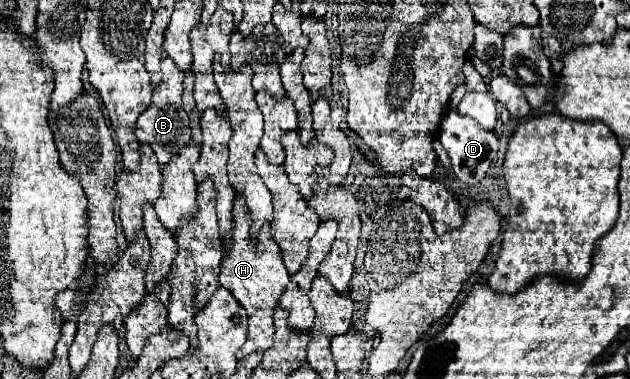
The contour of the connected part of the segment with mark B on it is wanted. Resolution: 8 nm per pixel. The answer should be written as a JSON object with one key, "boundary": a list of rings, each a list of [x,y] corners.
{"boundary":[[[164,57],[160,63],[160,71],[162,71],[162,81],[156,83],[152,87],[152,103],[150,107],[138,117],[136,121],[136,137],[140,143],[150,143],[158,163],[164,165],[168,163],[168,159],[172,159],[172,155],[192,139],[190,133],[190,119],[186,115],[186,111],[182,109],[182,91],[184,91],[184,73],[178,71],[178,67],[174,67],[174,61],[170,57]]]}

